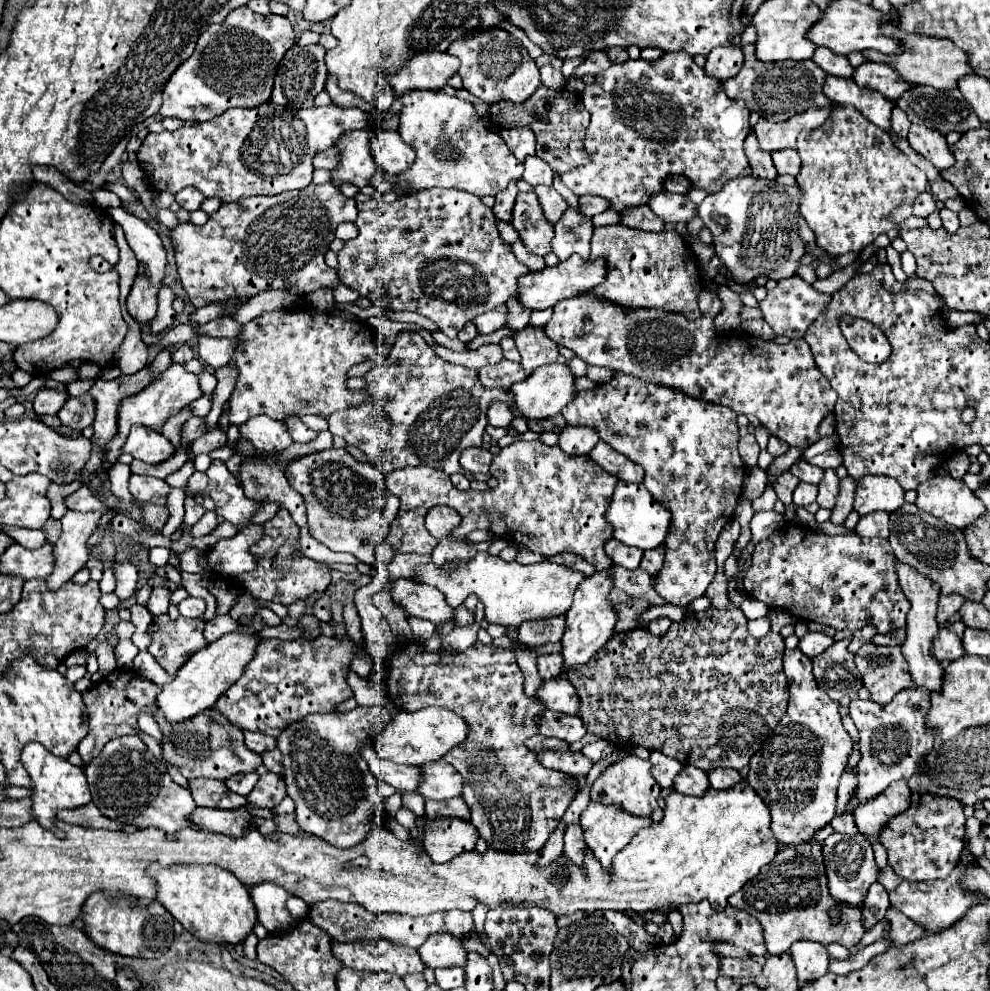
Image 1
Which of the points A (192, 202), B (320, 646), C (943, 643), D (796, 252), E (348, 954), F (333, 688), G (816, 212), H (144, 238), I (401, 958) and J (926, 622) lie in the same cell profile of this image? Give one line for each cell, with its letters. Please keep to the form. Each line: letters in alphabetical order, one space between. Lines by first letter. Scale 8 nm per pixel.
A
B F
C
D
E I
G
H
J

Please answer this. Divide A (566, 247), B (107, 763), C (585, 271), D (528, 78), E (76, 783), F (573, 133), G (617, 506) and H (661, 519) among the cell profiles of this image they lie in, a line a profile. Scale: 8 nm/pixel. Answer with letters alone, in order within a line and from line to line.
A
B
C
D
E
F
G H

